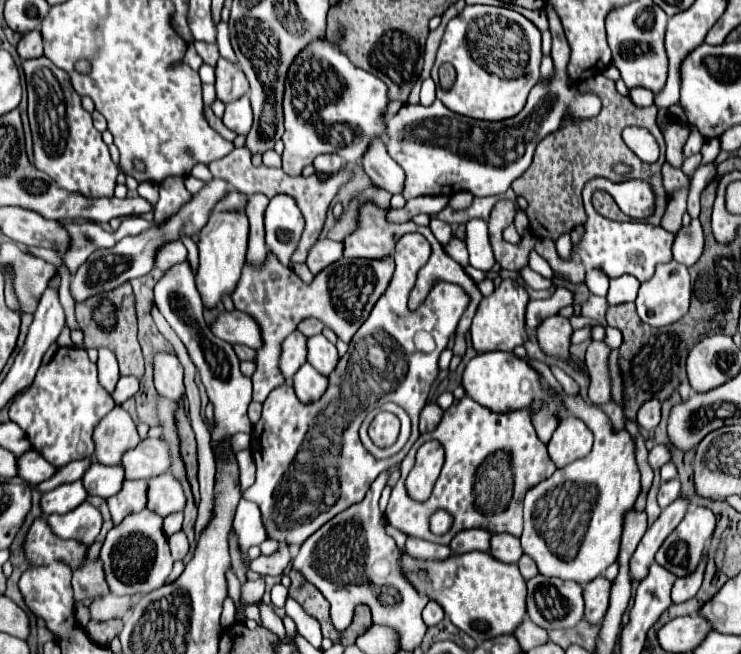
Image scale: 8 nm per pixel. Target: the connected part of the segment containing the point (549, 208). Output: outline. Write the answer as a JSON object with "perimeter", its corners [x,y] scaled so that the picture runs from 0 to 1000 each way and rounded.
{"perimeter":[[[796,118],[794,124],[783,127],[780,136],[785,142],[802,142],[812,154],[812,170],[799,182],[761,182],[761,191],[737,206],[737,213],[729,216],[721,234],[721,246],[704,271],[699,271],[691,283],[696,298],[704,298],[713,307],[710,329],[715,335],[715,353],[726,365],[745,365],[750,369],[756,356],[769,356],[777,344],[791,339],[792,329],[785,313],[785,289],[788,283],[802,271],[818,271],[826,277],[839,277],[837,268],[826,265],[829,249],[845,249],[853,252],[856,261],[891,261],[896,249],[896,225],[893,237],[885,249],[869,249],[864,246],[850,225],[839,216],[839,197],[842,194],[869,194],[893,219],[893,203],[885,191],[885,173],[888,167],[880,164],[856,164],[856,157],[837,145],[829,133],[829,124],[821,118]]]}

